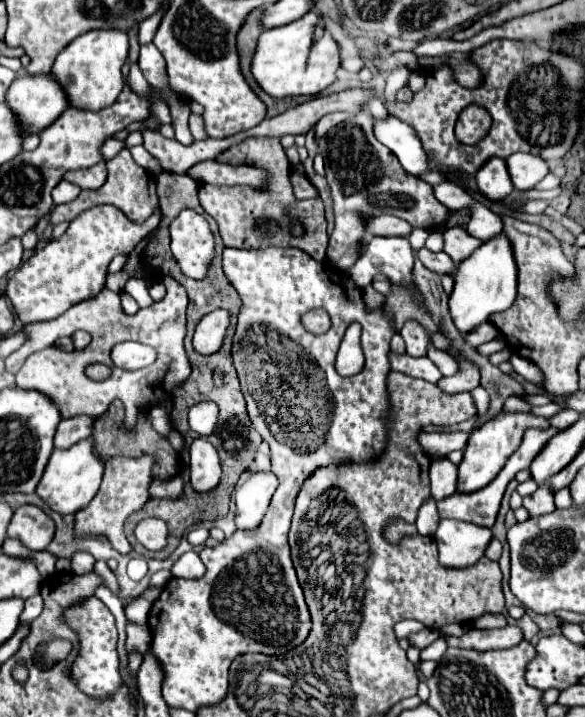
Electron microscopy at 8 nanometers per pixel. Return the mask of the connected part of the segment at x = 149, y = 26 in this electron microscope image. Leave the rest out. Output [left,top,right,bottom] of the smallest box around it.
[139,13,163,45]

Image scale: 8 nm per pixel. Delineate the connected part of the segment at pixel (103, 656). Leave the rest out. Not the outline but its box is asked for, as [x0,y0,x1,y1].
[63,597,121,699]

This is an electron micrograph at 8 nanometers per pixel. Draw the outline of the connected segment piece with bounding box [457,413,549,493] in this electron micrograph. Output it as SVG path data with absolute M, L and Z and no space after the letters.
M499 413L495 419L477 427L469 435L469 441L467 441L467 447L463 453L463 461L459 463L457 493L473 493L477 489L487 487L497 477L497 473L505 467L507 459L519 449L525 431L531 427L547 429L549 423L545 417L533 417L529 413Z

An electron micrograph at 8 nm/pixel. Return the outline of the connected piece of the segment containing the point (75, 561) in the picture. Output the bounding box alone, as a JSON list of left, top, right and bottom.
[71,553,95,575]

